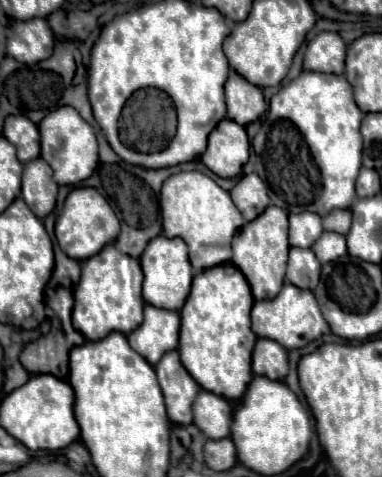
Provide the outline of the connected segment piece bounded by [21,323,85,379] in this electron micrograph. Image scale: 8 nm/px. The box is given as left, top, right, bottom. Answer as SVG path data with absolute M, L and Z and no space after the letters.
M53 323L49 335L29 343L21 353L23 367L37 373L51 373L59 379L67 379L69 373L69 351L75 345L83 345L85 339L71 323Z

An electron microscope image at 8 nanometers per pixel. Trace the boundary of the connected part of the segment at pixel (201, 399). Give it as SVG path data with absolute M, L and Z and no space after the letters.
M201 391L195 399L195 425L209 439L223 439L231 435L231 417L233 409L227 399L215 397L215 393Z

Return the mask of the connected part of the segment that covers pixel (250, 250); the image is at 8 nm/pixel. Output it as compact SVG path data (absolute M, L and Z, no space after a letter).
M275 205L267 207L267 213L263 217L257 217L239 233L235 233L231 247L233 247L233 265L247 277L255 301L273 299L279 289L283 287L285 279L285 265L287 265L287 253L289 253L289 241L287 241L287 213Z

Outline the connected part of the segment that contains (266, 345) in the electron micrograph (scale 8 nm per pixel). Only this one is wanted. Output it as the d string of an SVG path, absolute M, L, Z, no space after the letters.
M257 339L253 351L253 373L273 381L283 381L287 377L287 349L277 341Z

